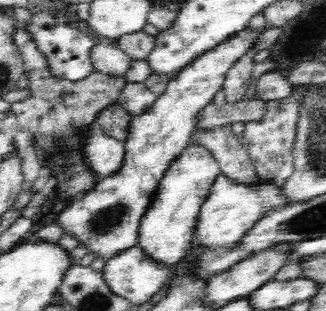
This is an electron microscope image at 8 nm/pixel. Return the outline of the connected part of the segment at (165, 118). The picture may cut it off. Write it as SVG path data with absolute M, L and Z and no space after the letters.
M247 29L242 33L237 33L232 39L203 55L193 65L186 66L186 69L178 74L179 76L175 76L175 80L169 82L164 94L158 97L148 114L135 117L131 121L131 132L129 138L124 142L126 155L121 170L113 176L104 177L94 191L62 209L53 224L57 224L63 230L63 234L77 240L79 245L87 248L87 252L91 252L97 260L103 260L103 262L109 262L119 254L126 253L127 250L137 246L142 218L150 209L163 176L179 158L179 155L192 143L193 134L197 129L197 122L199 122L199 112L207 104L212 103L219 90L226 88L227 71L234 62L237 62L237 58L255 42L255 38L259 38L261 33L261 31L253 32Z

